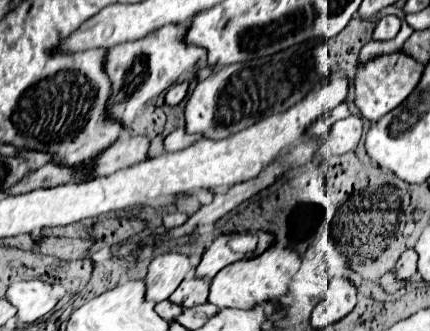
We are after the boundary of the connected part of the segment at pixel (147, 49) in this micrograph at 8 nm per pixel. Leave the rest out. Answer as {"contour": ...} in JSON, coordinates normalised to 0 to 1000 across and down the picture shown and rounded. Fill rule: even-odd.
{"contour":[[[388,73],[351,103],[342,103],[337,115],[328,121],[314,121],[314,127],[295,127],[295,133],[281,133],[281,139],[267,139],[263,151],[253,151],[244,163],[244,181],[240,181],[240,211],[244,224],[253,230],[263,266],[258,266],[258,290],[253,290],[253,308],[249,308],[249,344],[281,369],[286,387],[300,387],[314,344],[337,320],[347,314],[356,296],[365,296],[374,278],[393,272],[412,236],[444,211],[458,181],[477,163],[472,145],[463,139],[435,139],[426,133],[421,109],[430,103],[430,79],[416,79],[416,73]]]}

